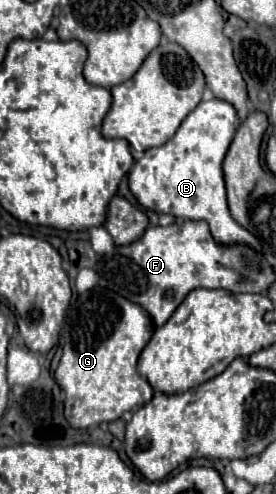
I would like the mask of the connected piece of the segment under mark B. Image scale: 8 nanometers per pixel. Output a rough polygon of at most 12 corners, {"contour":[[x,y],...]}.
{"contour":[[200,102],[132,166],[136,200],[260,248],[228,212],[236,108]]}

